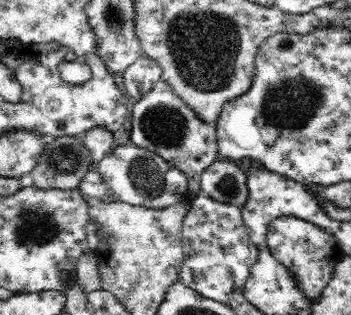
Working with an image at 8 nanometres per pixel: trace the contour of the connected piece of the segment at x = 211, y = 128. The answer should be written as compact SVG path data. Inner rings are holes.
M162 80L134 104L131 125L129 143L158 152L170 165L184 172L190 187L187 196L195 198L200 193L200 179L204 168L218 155L215 124L204 123L196 118L196 114L184 105L174 90Z

